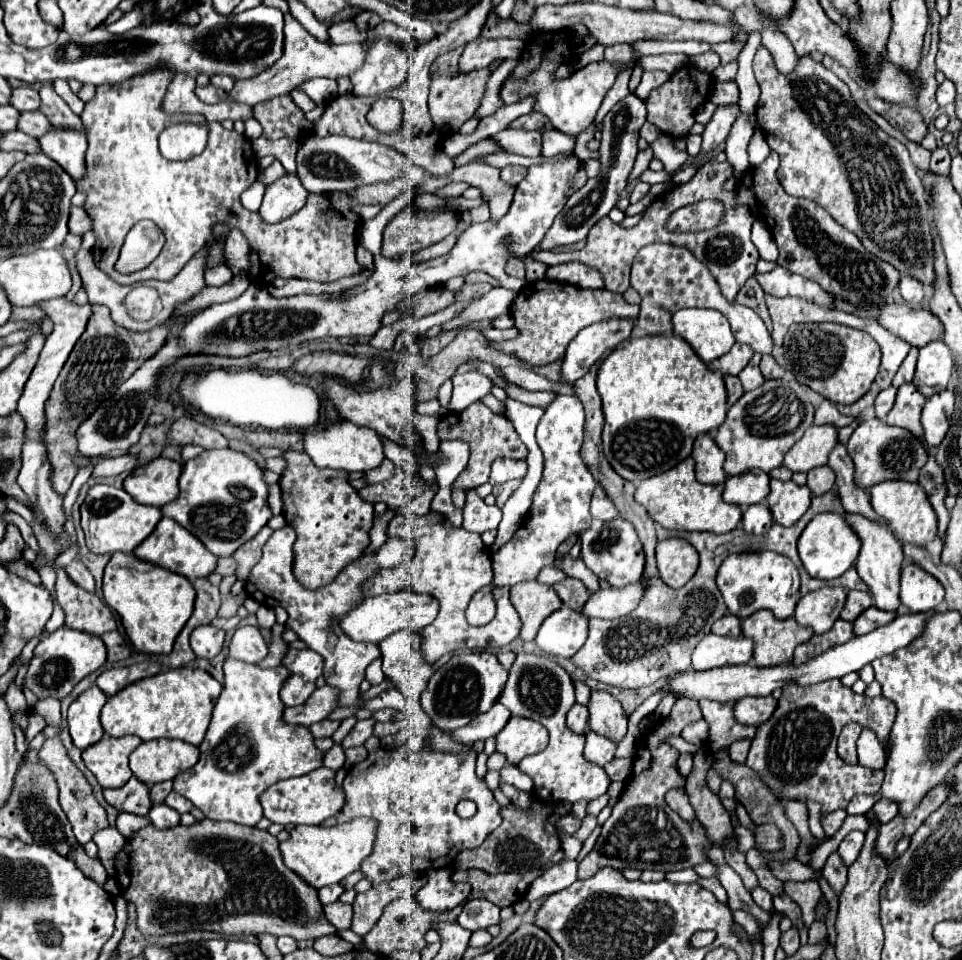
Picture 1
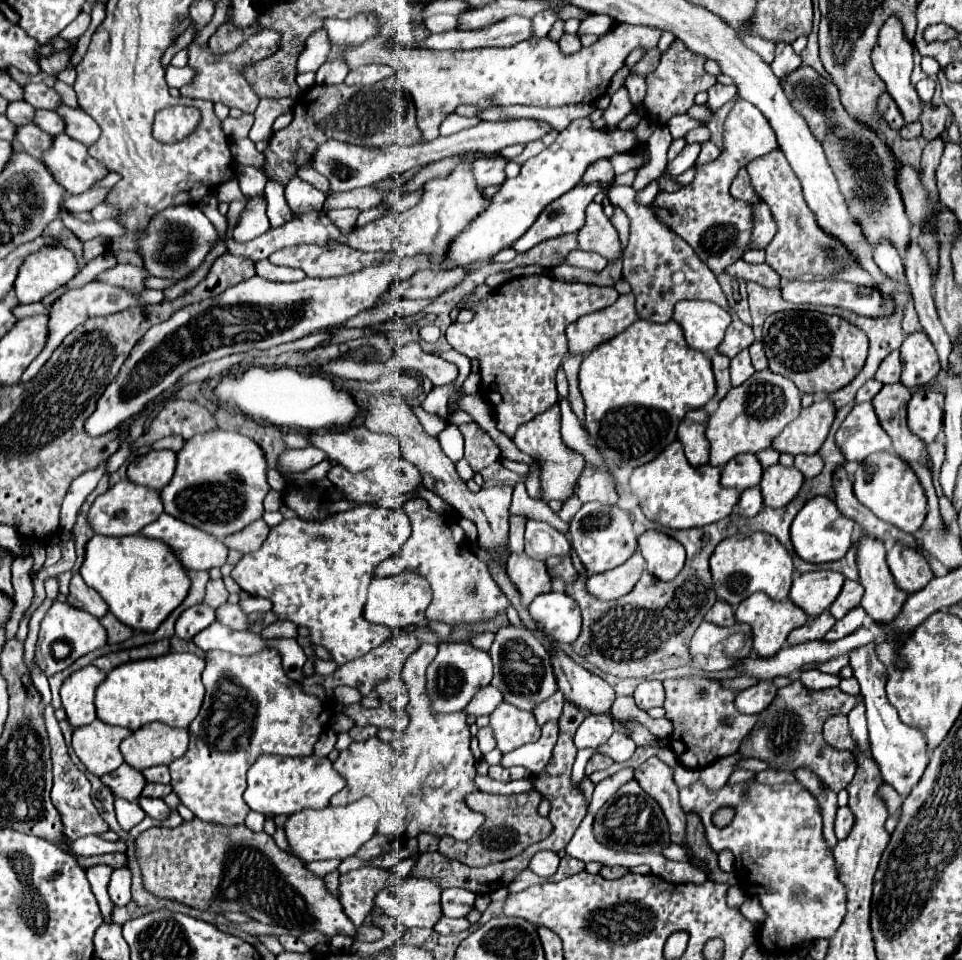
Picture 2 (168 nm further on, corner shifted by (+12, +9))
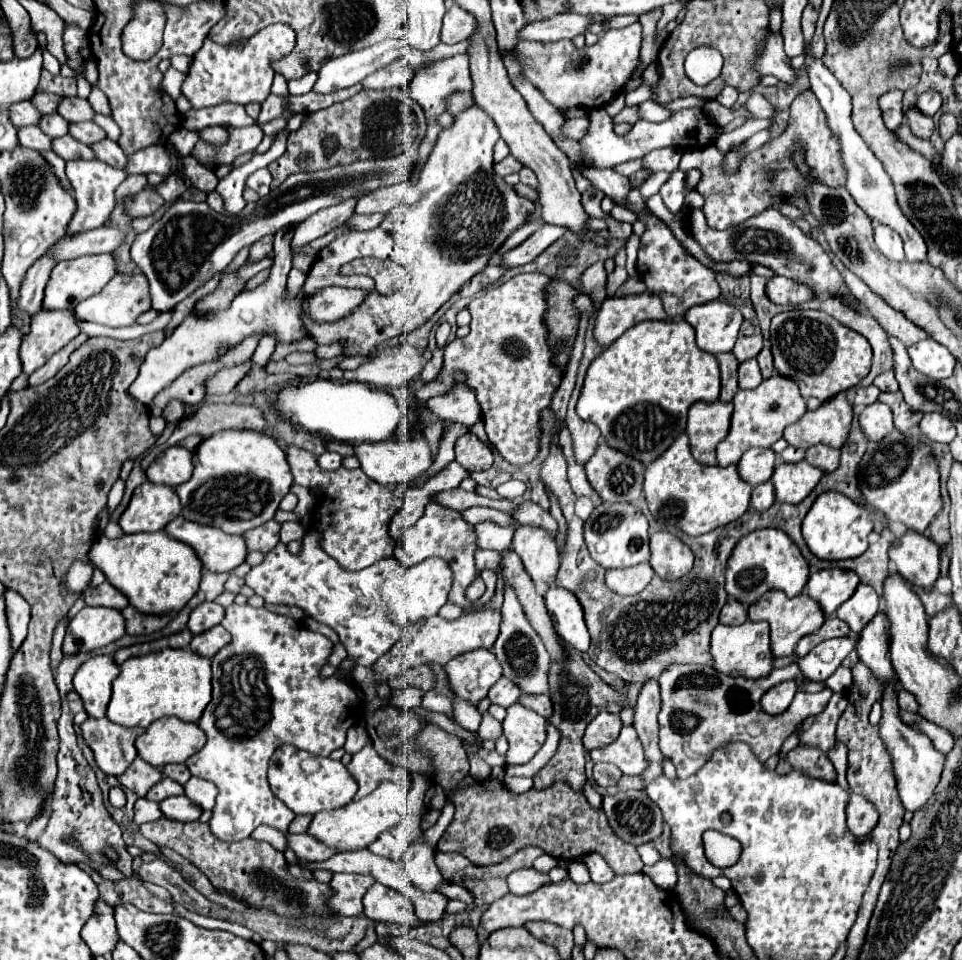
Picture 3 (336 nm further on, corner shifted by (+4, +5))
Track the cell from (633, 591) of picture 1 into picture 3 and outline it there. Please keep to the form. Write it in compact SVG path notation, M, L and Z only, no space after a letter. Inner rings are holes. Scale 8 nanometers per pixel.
M640 563L636 567L626 569L608 569L606 585L620 595L636 595L650 583L652 575L654 569L648 563Z

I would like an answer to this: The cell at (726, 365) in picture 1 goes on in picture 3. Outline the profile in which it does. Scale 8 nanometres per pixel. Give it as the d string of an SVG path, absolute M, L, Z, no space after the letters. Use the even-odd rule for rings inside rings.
M744 323L744 327L740 329L740 335L738 335L738 341L736 341L734 349L732 349L732 353L736 355L738 361L752 359L762 349L762 333L760 333L760 327L752 325L750 327L750 333L746 331L748 327L750 327L750 323Z

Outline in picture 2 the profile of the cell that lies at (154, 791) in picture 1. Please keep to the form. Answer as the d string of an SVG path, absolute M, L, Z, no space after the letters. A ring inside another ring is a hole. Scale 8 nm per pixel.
M156 765L144 771L144 777L148 783L170 783L170 773L166 765Z

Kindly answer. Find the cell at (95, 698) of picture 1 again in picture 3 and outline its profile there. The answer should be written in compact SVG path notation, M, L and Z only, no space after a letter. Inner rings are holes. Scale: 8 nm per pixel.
M94 655L74 673L74 691L82 697L84 709L90 717L104 717L110 701L112 681L118 677L120 667L110 655Z

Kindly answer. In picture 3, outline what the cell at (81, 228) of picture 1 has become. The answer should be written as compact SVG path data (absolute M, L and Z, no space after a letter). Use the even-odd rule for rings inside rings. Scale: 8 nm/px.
M130 175L116 191L116 201L124 201L126 195L136 195L142 189L146 189L148 185L148 177L146 175Z

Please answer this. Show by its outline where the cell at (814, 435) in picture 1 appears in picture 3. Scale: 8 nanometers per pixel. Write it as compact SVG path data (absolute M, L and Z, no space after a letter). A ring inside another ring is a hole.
M844 391L830 401L824 401L816 411L806 411L802 419L788 425L784 429L784 439L802 449L808 449L816 443L826 443L840 449L848 439L852 417L854 411Z

